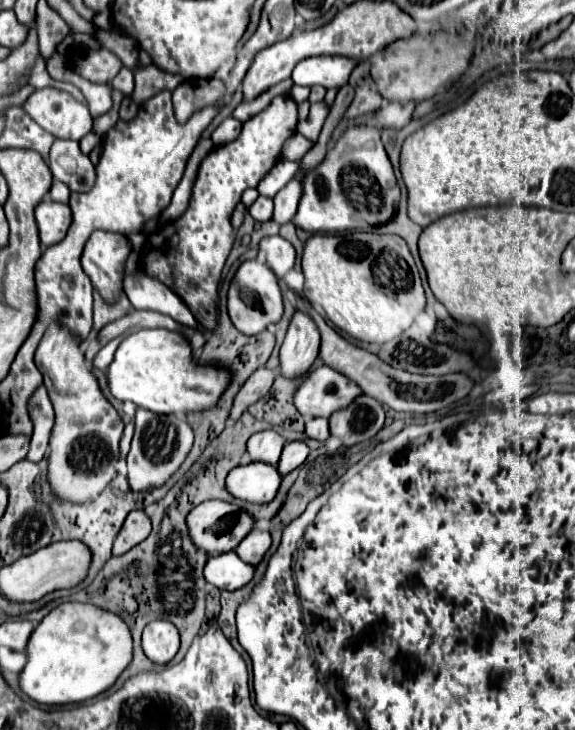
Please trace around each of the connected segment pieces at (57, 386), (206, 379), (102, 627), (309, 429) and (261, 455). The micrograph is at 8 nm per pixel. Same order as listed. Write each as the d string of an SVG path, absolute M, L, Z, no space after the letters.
M51 323L35 351L35 365L55 405L55 429L49 445L49 481L57 497L73 503L97 497L117 473L123 423L103 397L97 379L85 365L79 339L61 323Z
M139 329L123 337L115 357L107 367L111 395L119 401L133 401L137 407L161 415L185 415L215 405L227 387L229 371L219 367L197 367L191 363L189 341L181 333L167 329Z
M61 603L31 633L27 645L27 665L19 675L21 691L41 705L83 703L107 691L131 661L131 633L121 617L87 603Z
M315 417L315 419L309 419L307 423L305 423L305 433L307 433L307 437L311 437L311 439L317 439L317 441L325 441L325 439L329 439L329 421L327 419L323 419L323 417Z
M273 429L259 431L259 433L255 433L255 437L251 437L251 441L247 443L247 453L251 455L253 461L263 461L263 463L277 465L285 443L287 443L285 437L281 437L281 435L279 435L277 431L273 431Z

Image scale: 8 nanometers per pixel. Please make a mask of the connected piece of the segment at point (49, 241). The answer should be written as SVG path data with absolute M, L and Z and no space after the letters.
M43 199L35 209L35 221L39 227L39 239L45 247L55 245L67 235L67 229L71 225L71 211L65 203L55 203L49 199Z

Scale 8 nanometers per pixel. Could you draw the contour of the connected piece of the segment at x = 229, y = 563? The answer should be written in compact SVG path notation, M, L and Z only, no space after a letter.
M233 551L209 557L205 565L205 579L225 591L237 591L253 579L255 567L241 561Z

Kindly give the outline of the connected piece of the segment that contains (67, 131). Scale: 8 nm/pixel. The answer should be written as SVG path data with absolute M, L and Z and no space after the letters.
M39 89L23 103L25 113L35 119L43 129L55 133L57 139L79 141L91 133L91 113L85 105L77 103L69 93L59 89Z

